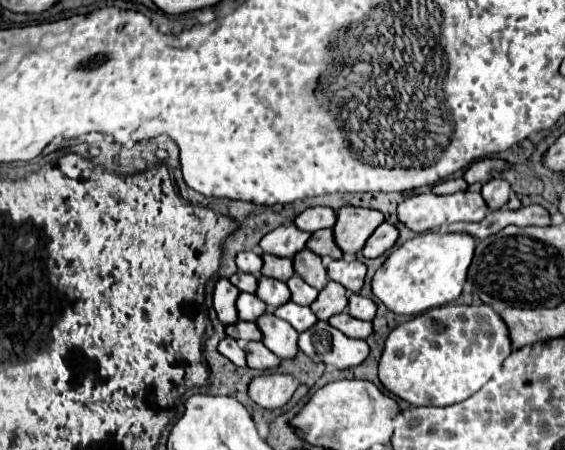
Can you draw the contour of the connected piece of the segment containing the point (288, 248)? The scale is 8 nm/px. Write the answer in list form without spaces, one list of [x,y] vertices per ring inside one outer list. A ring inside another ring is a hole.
[[[289,224],[289,226],[279,226],[269,234],[265,234],[261,240],[261,248],[265,254],[293,258],[299,250],[305,248],[307,240],[309,240],[307,232],[301,232],[293,224]]]

